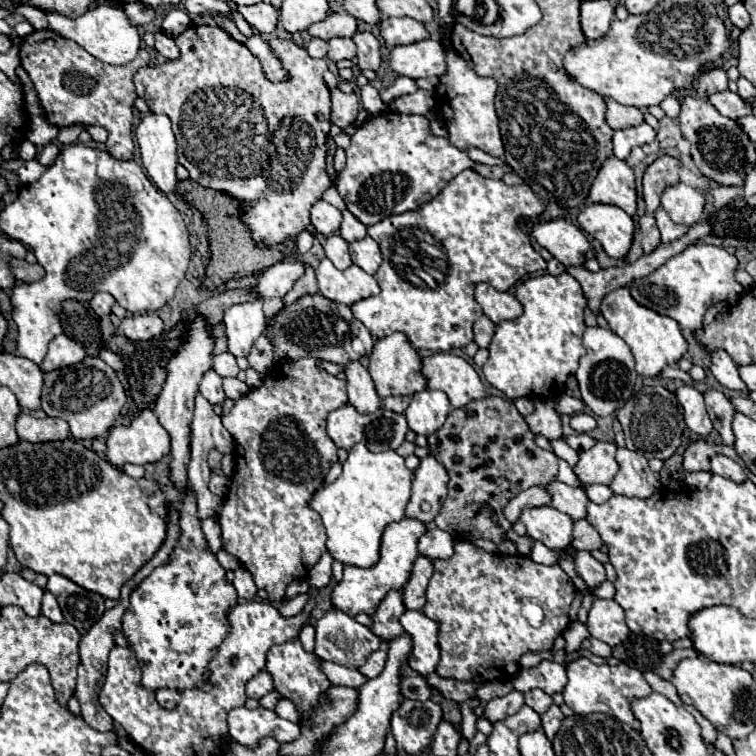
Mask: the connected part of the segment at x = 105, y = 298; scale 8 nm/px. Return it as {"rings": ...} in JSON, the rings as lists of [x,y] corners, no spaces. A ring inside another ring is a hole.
{"rings":[[[96,292],[94,298],[90,300],[90,308],[92,308],[98,316],[106,316],[106,314],[110,314],[110,308],[112,308],[114,302],[116,302],[116,300],[114,300],[110,294],[106,294],[106,292]]]}

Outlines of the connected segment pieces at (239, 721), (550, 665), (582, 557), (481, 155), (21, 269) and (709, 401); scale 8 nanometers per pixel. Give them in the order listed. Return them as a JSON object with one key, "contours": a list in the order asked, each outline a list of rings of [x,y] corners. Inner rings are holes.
{"contours":[[[[236,708],[228,714],[230,724],[230,738],[238,744],[254,750],[258,748],[260,740],[270,736],[276,742],[292,742],[300,736],[300,726],[280,718],[274,710],[268,708]]],[[[542,660],[538,666],[534,668],[526,668],[520,670],[514,680],[512,686],[514,690],[532,690],[532,688],[540,688],[546,694],[554,694],[554,692],[562,692],[566,686],[566,670],[564,664],[554,662],[554,660]]],[[[576,552],[574,554],[574,568],[578,576],[590,586],[596,588],[600,582],[606,580],[604,566],[590,554],[590,552]]],[[[470,148],[468,156],[470,156],[474,162],[482,162],[482,164],[500,164],[500,166],[504,164],[504,160],[502,160],[502,158],[488,156],[486,152],[482,152],[482,150],[478,150],[478,148]]],[[[10,258],[10,268],[14,276],[22,282],[36,282],[44,276],[44,268],[40,264],[28,264],[26,260],[18,260],[18,258]]],[[[706,390],[704,394],[704,402],[706,402],[706,410],[710,414],[710,420],[714,424],[714,428],[718,430],[718,434],[722,436],[722,442],[732,446],[734,444],[734,434],[732,434],[732,418],[736,414],[730,398],[726,398],[720,390]]]]}

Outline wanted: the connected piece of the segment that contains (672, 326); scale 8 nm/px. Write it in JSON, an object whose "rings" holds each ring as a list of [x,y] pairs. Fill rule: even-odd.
{"rings":[[[628,286],[618,288],[618,290],[610,292],[608,296],[604,296],[600,308],[602,308],[602,316],[610,324],[610,330],[616,332],[630,346],[632,356],[636,360],[636,372],[640,376],[654,378],[664,366],[674,364],[678,358],[682,358],[686,354],[688,344],[680,332],[678,322],[672,320],[670,316],[662,316],[662,314],[638,304],[632,298]]]}

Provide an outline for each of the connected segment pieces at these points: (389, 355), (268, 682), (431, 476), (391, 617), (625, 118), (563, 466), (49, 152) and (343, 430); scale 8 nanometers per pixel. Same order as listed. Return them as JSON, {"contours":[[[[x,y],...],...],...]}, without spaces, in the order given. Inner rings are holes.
{"contours":[[[[396,332],[392,336],[386,336],[382,340],[376,340],[374,350],[370,354],[368,372],[376,384],[376,392],[380,398],[386,396],[412,396],[414,392],[420,392],[426,388],[426,378],[420,374],[420,356],[416,350],[408,344],[406,336]]],[[[262,670],[260,674],[256,674],[248,684],[246,684],[246,694],[248,698],[256,698],[260,700],[264,694],[274,690],[274,680],[270,678],[270,672]]],[[[428,454],[414,470],[412,496],[406,506],[406,516],[430,524],[438,514],[446,494],[448,494],[446,468],[442,466],[442,462],[434,458],[434,454]]],[[[390,590],[386,594],[386,598],[380,602],[378,610],[370,616],[372,618],[372,626],[370,630],[374,634],[378,634],[378,638],[382,638],[382,642],[392,642],[394,638],[398,638],[398,634],[402,634],[402,626],[398,622],[398,618],[404,612],[404,604],[402,604],[402,592],[400,590]]],[[[606,100],[606,124],[612,130],[620,130],[620,128],[630,128],[630,126],[638,126],[642,124],[642,112],[638,108],[632,106],[622,106],[614,100]]],[[[558,458],[558,480],[560,482],[564,482],[564,484],[568,484],[568,486],[574,486],[574,472],[572,472],[572,468],[564,462],[564,460]]],[[[48,144],[48,146],[44,146],[44,148],[40,150],[40,154],[36,156],[36,160],[38,160],[42,166],[50,166],[50,164],[54,162],[54,158],[58,156],[58,152],[60,152],[60,148],[58,148],[56,144]]],[[[344,404],[338,410],[332,410],[328,414],[326,432],[338,448],[350,450],[356,442],[362,442],[362,444],[366,444],[366,448],[370,452],[384,452],[384,450],[396,450],[404,442],[408,426],[406,426],[406,416],[404,414],[394,414],[392,410],[386,410],[384,406],[378,408],[372,414],[360,414],[354,406]]]]}

